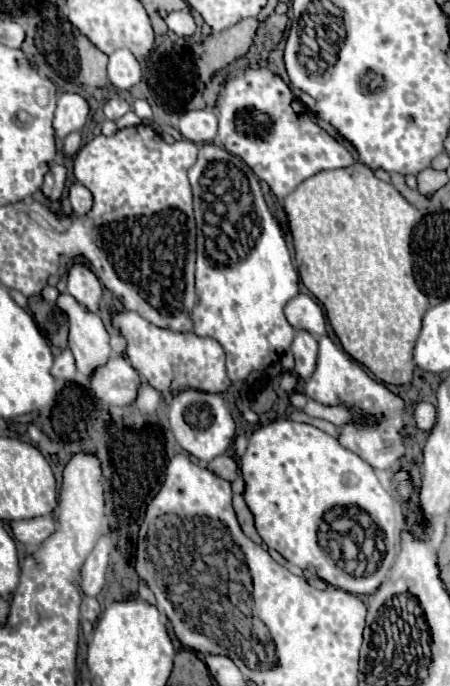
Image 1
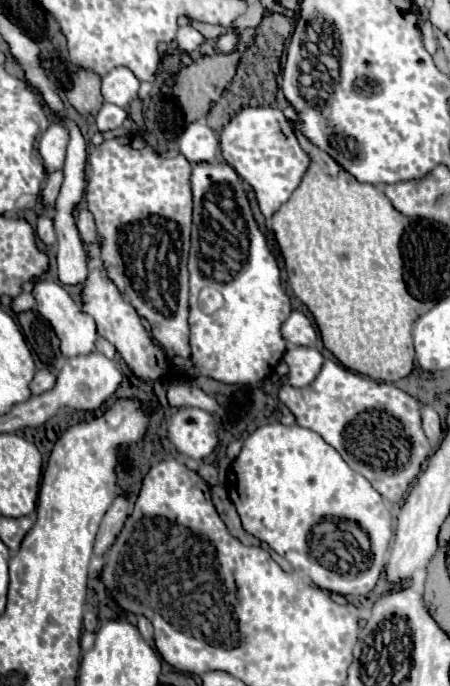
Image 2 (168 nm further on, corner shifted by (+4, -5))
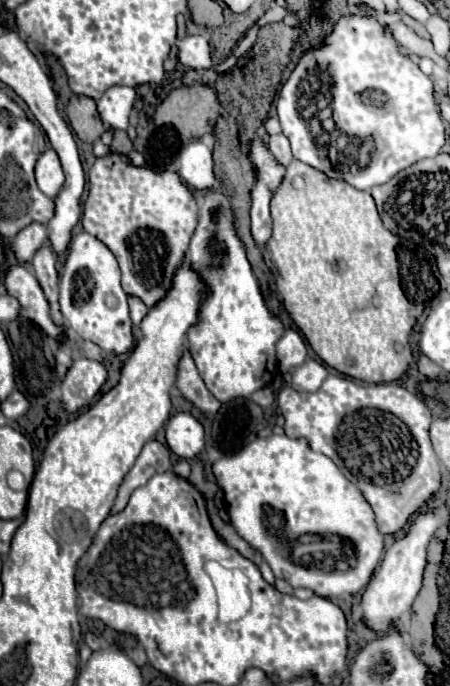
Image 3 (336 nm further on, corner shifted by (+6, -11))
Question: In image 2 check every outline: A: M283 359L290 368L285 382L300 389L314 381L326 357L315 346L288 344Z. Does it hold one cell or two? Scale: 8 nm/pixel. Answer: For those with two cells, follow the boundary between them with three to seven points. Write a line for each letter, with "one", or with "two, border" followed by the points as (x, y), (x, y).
A: one

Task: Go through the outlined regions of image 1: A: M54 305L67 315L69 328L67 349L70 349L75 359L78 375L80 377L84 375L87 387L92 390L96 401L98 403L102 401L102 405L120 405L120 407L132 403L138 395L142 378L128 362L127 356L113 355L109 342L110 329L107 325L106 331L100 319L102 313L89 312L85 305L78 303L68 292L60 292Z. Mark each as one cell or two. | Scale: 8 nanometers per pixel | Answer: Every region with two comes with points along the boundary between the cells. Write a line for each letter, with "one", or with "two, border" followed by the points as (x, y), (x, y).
A: two, border (112, 355), (98, 367), (85, 379)

